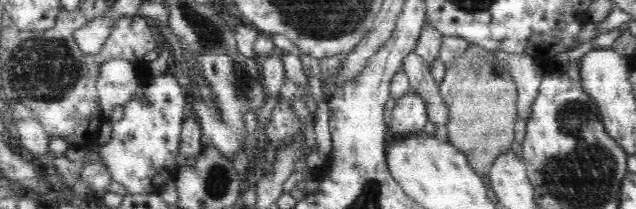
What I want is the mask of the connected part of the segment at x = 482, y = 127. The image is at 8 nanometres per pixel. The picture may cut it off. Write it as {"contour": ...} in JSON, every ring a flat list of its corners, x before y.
{"contour":[[471,43,461,56,447,67,440,86,443,103,449,112,445,140,463,152,473,170,487,176,493,162,507,153,515,142,515,124,518,119,518,91,507,71,495,73,495,53]]}

